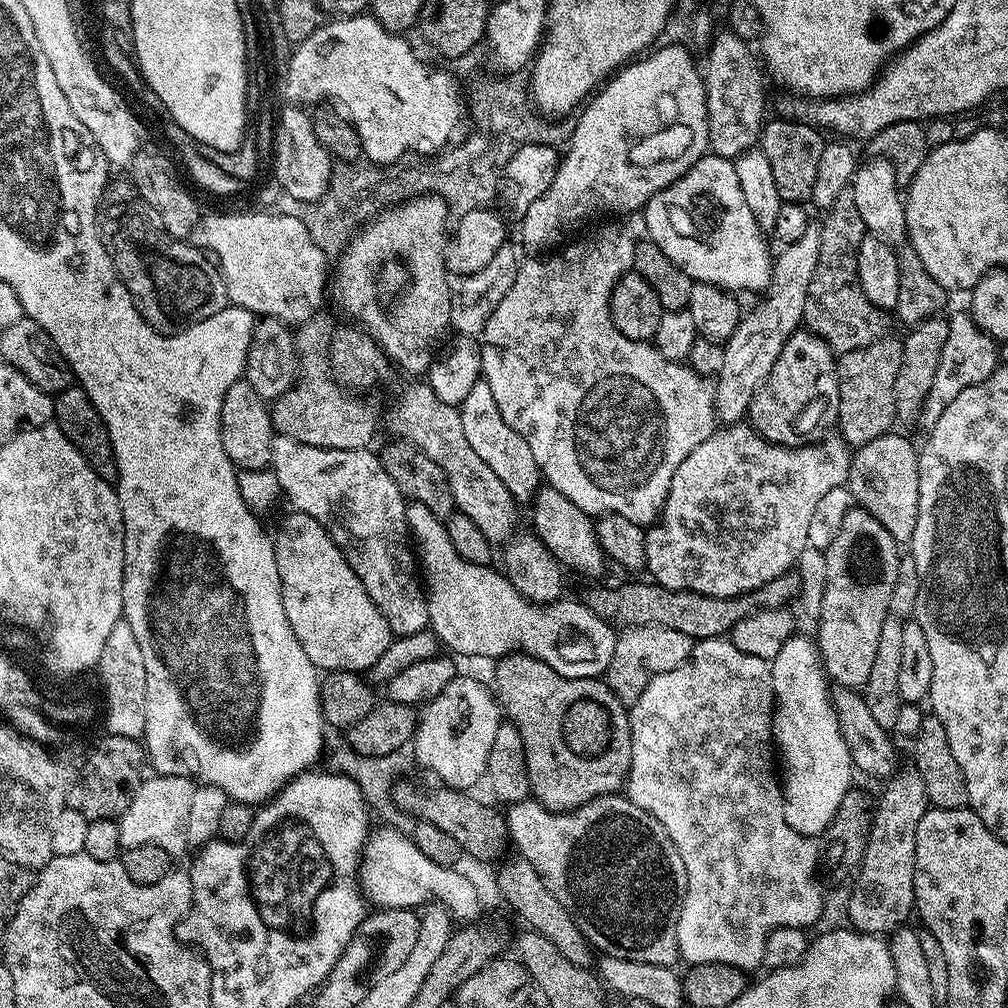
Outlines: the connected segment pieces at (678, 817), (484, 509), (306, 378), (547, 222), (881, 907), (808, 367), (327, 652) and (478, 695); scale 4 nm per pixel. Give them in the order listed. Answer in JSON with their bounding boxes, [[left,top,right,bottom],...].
[[626,636,824,974],[388,380,518,544],[271,318,376,450],[519,44,708,254],[848,766,930,936],[747,330,836,448],[274,510,394,673],[414,676,502,790]]

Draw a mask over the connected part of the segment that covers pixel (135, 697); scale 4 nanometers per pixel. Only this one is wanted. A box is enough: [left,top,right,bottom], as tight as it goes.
[98,618,146,737]

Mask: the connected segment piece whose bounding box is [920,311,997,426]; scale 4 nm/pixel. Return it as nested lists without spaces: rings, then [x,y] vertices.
[[[967,311],[956,312],[950,316],[948,326],[949,333],[945,346],[942,348],[942,357],[939,359],[937,373],[934,374],[934,384],[930,386],[930,393],[927,395],[920,415],[921,421],[924,420],[925,425],[928,426],[938,420],[939,415],[959,393],[966,389],[967,385],[980,380],[981,376],[988,375],[994,365],[994,354],[986,354],[986,352],[990,352],[997,341],[980,331],[980,327],[973,322]]]

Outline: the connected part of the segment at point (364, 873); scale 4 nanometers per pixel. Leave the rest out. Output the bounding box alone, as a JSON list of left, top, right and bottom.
[358,826,454,906]

